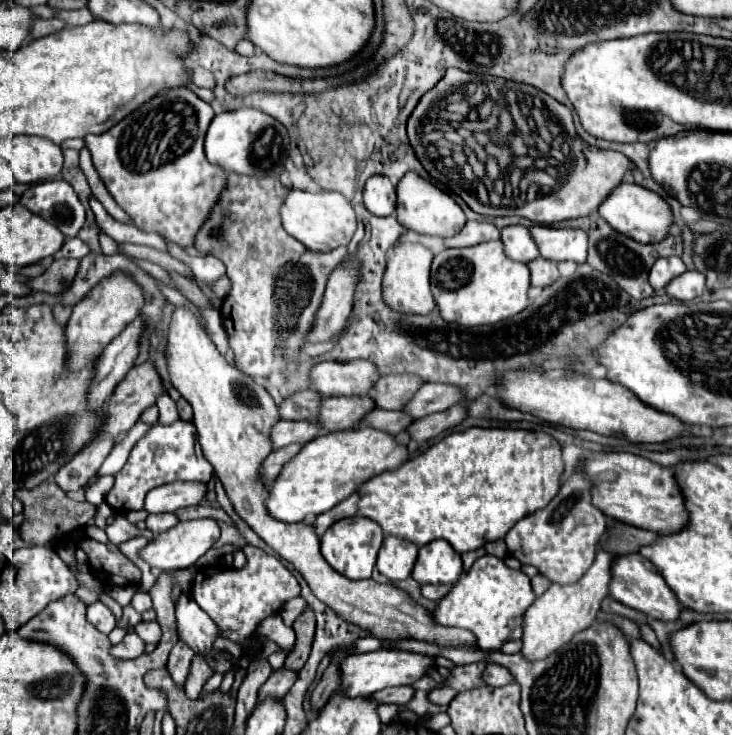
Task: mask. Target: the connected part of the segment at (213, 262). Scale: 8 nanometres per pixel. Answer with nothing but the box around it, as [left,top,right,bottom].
[169,243,225,283]

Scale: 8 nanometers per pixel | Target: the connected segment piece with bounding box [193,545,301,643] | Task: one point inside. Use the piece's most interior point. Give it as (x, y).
(237, 600)

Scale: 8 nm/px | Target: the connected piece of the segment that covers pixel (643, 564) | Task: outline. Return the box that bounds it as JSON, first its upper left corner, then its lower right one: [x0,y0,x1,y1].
[609,553,681,621]

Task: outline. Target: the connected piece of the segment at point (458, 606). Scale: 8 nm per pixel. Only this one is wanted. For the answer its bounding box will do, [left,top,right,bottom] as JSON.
[435,555,535,651]

